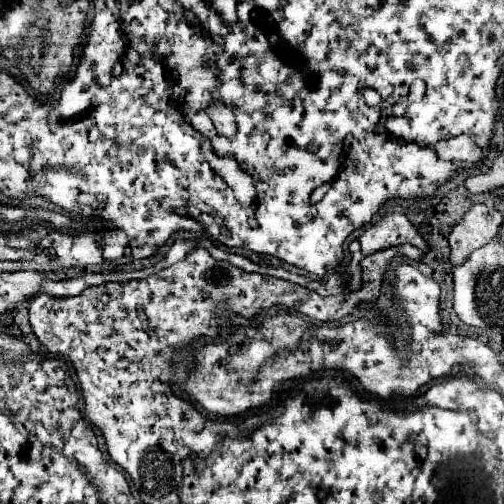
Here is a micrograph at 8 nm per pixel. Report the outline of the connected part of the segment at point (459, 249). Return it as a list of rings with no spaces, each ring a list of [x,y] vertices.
[[[479,203],[473,205],[461,223],[457,223],[449,235],[449,247],[451,247],[451,265],[459,267],[469,259],[469,255],[483,247],[485,243],[491,243],[499,235],[499,227],[503,223],[501,213],[491,203]]]

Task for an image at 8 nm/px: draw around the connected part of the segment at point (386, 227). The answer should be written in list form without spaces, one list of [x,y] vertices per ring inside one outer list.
[[[389,213],[387,217],[383,217],[381,223],[369,227],[361,235],[359,243],[361,243],[363,255],[373,255],[381,249],[403,245],[403,243],[429,251],[429,245],[425,243],[425,239],[415,231],[415,227],[409,223],[409,219],[401,213]]]

